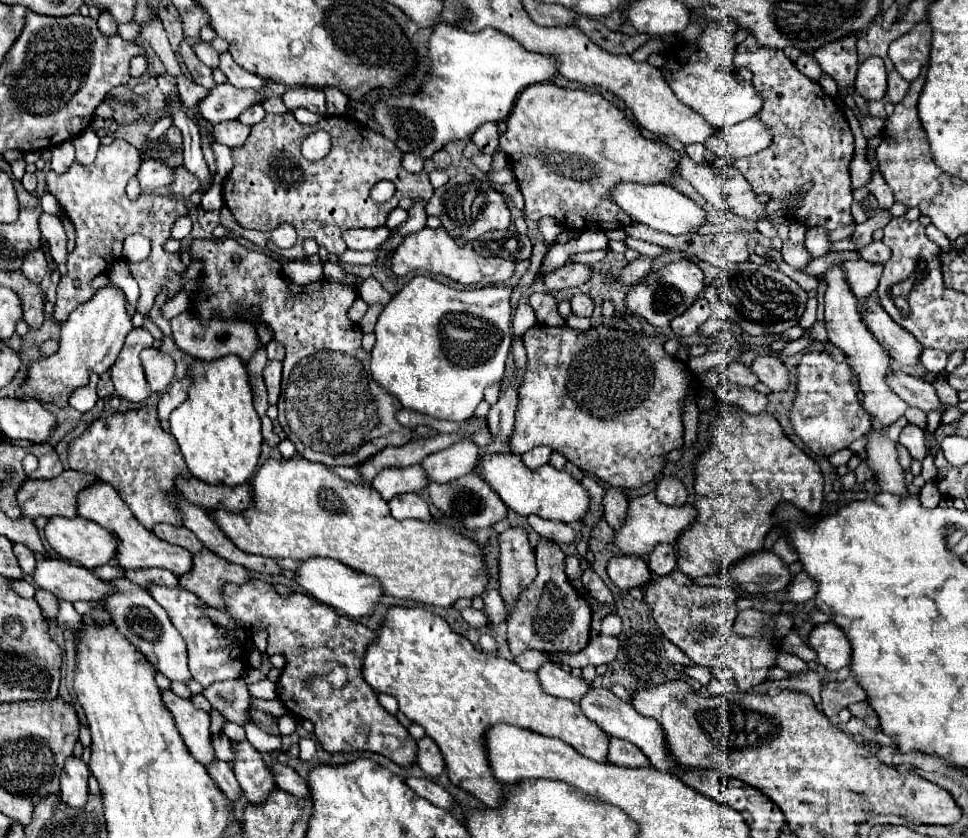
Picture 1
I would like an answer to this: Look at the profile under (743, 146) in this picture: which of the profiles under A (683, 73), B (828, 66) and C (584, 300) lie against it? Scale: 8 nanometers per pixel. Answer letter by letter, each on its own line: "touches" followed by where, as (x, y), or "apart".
A: touches (735, 124)
B: apart
C: apart

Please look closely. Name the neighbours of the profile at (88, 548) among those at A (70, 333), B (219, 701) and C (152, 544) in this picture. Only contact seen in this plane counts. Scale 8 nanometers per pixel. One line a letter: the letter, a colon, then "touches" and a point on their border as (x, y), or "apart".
A: apart
B: apart
C: touches (101, 527)

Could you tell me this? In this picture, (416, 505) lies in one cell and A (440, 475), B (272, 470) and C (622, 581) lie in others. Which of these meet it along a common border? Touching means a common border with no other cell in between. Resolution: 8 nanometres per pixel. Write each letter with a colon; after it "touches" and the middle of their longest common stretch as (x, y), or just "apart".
A: apart
B: touches (407, 518)
C: apart

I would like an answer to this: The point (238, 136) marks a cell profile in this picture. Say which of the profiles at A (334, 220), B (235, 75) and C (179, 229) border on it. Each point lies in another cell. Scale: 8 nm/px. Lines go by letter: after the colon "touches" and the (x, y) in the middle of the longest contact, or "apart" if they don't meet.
A: touches (245, 140)
B: apart
C: apart

